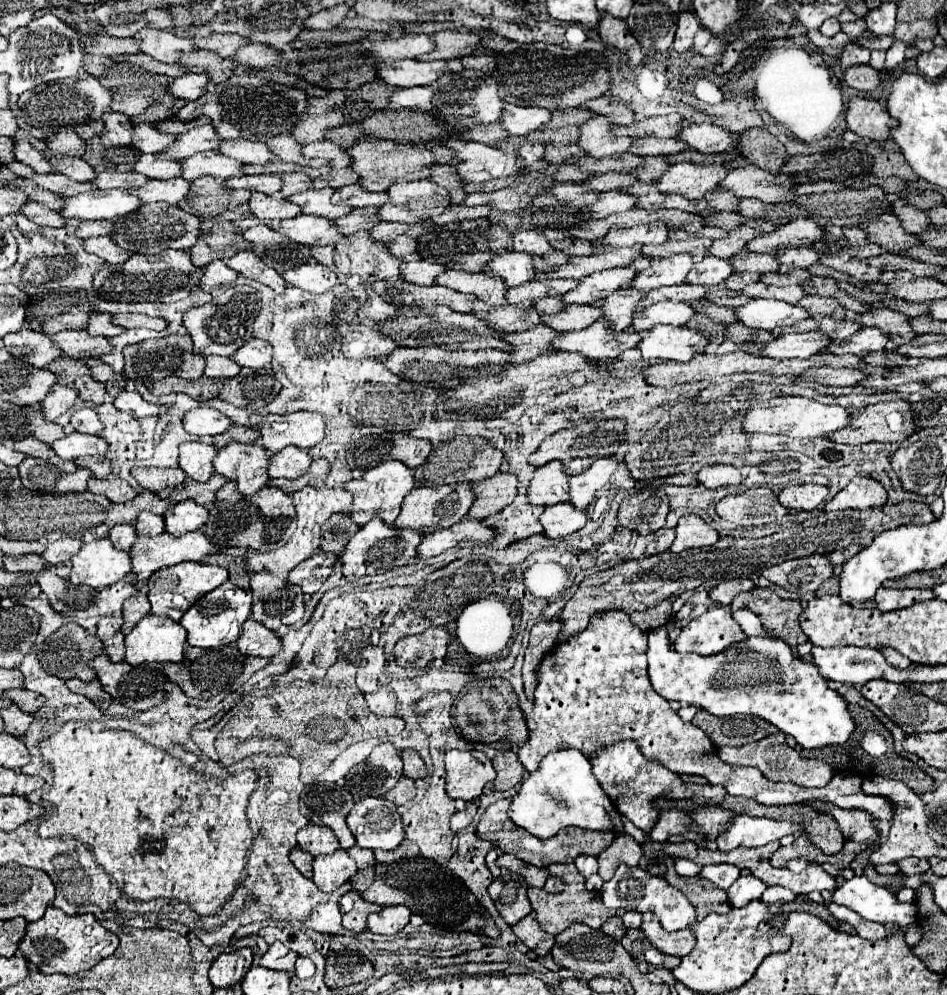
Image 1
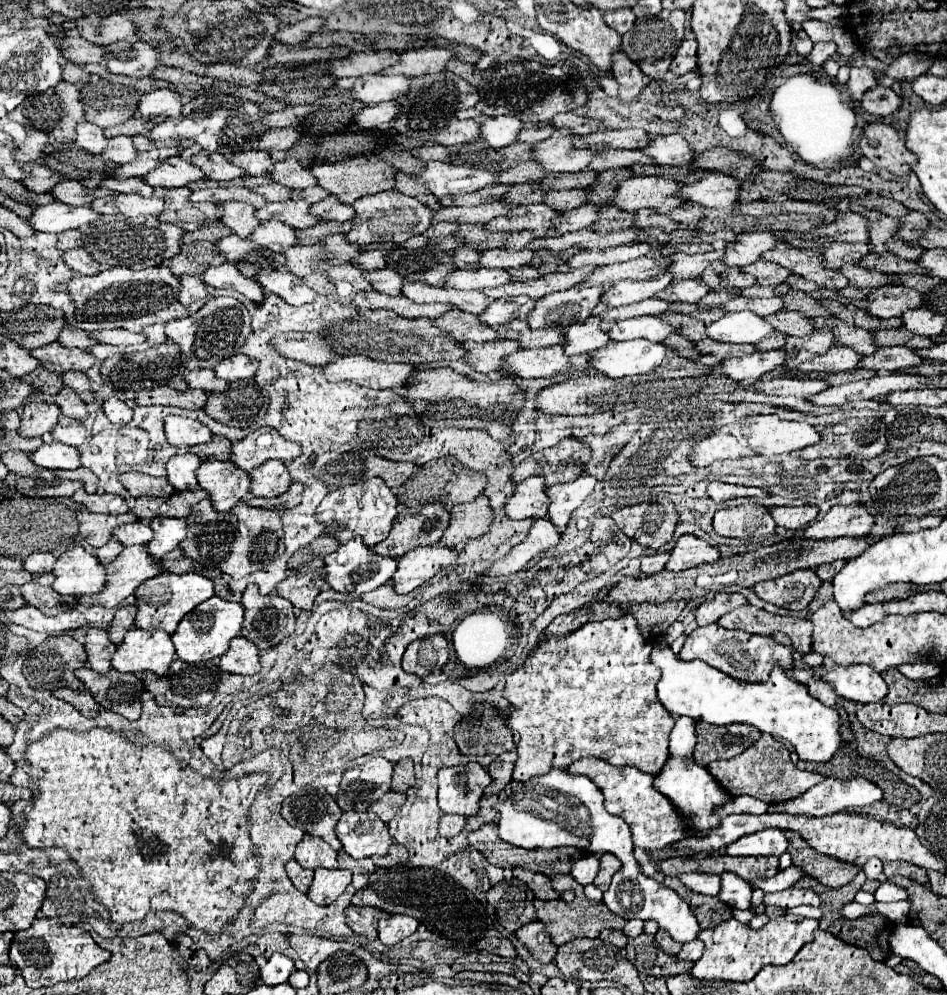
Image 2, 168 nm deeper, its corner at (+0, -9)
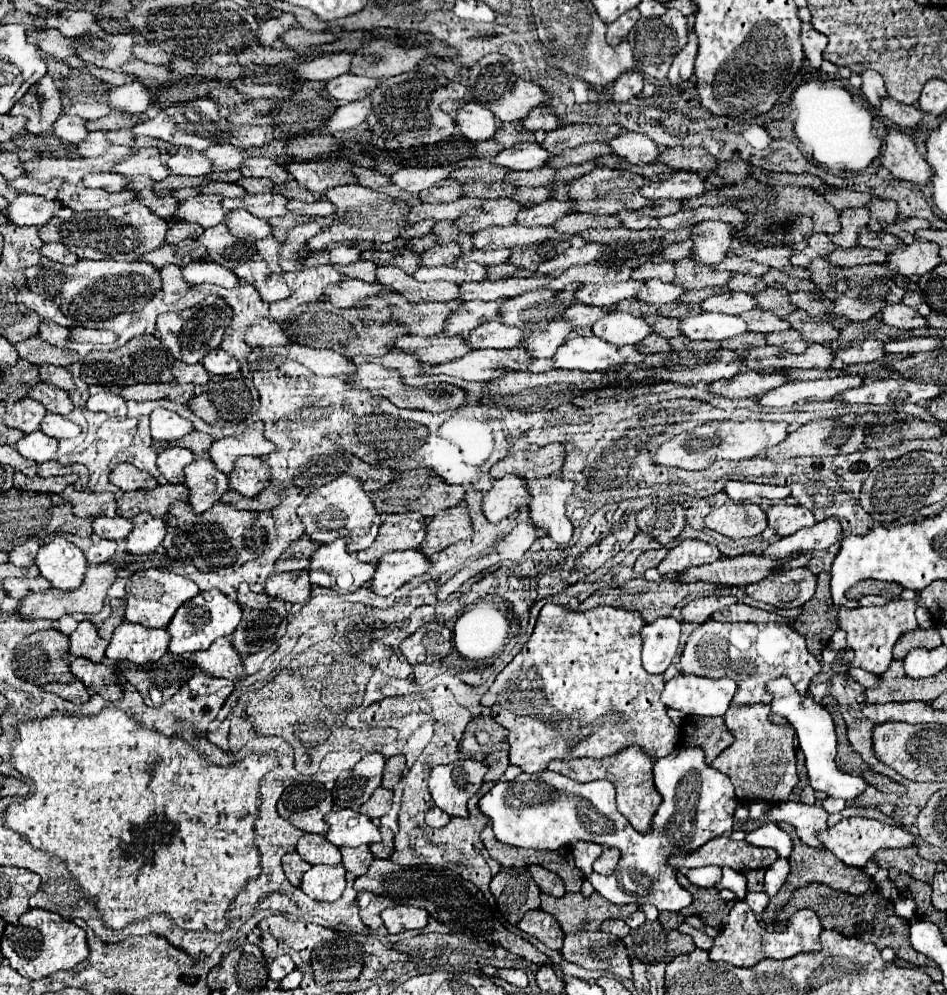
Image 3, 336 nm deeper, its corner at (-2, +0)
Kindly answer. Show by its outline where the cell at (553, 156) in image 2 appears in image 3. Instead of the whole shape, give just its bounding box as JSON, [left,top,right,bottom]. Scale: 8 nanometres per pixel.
[494,143,552,171]

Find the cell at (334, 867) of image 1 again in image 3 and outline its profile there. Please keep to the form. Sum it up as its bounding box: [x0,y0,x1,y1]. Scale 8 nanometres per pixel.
[300,865,346,901]

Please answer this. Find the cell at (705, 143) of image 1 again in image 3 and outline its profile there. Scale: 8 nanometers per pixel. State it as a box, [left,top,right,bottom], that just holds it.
[606,131,660,165]

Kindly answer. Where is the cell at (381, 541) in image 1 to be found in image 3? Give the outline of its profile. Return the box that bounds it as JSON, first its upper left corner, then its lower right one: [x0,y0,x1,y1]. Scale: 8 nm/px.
[306,537,374,593]

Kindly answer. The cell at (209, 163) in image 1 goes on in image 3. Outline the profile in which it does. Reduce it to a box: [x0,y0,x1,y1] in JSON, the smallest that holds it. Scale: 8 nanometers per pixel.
[110,147,168,181]

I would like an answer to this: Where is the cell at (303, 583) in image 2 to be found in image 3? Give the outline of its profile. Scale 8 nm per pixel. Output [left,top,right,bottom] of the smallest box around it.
[264,571,310,603]

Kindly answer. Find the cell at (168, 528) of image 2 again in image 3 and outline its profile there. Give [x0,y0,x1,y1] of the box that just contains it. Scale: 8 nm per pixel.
[126,513,166,555]

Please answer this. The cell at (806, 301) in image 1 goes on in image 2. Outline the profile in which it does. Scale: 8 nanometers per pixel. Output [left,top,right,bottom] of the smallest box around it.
[766,310,814,336]

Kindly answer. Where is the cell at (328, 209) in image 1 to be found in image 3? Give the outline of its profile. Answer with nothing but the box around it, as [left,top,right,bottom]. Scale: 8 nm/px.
[222,193,286,219]

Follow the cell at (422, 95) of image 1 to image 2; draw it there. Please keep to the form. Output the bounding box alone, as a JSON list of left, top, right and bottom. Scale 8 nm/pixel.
[356,102,400,132]

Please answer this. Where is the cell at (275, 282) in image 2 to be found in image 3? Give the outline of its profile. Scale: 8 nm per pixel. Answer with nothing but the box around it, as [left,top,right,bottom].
[232,259,290,303]

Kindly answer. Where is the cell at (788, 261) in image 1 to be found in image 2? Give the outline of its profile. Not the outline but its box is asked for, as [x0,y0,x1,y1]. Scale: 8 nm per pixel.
[742,260,790,286]

